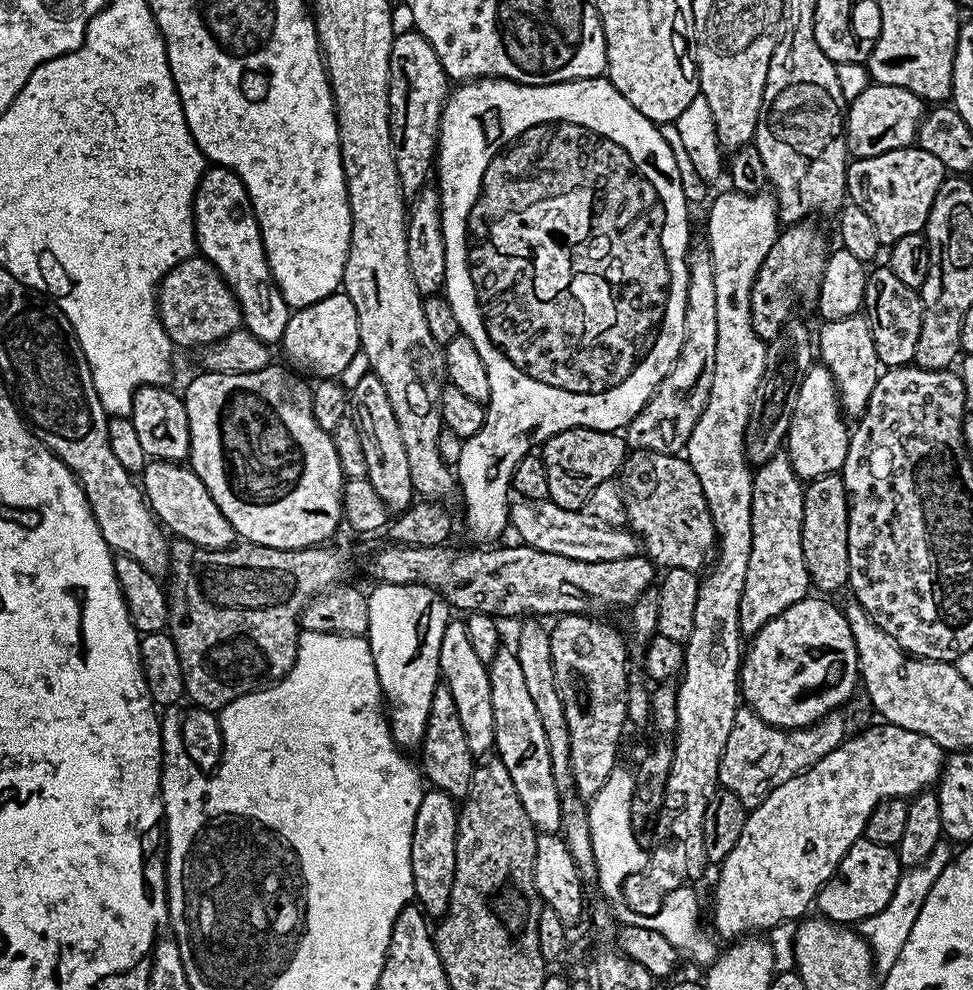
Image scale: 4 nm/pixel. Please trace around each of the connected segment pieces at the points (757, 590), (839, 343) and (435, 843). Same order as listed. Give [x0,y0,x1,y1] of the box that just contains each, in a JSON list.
[[738,455,810,634],[818,314,882,418],[410,787,460,909]]

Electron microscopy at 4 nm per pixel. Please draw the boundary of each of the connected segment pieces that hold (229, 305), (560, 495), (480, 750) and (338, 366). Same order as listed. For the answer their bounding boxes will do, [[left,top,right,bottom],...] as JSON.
[[156,254,241,349],[542,428,629,510],[440,619,496,757],[280,290,360,379]]

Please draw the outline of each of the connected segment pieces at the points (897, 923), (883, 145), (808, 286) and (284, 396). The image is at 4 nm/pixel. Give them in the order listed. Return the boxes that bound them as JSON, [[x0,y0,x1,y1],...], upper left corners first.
[[858,842,954,973],[844,83,926,157],[750,222,830,342],[182,366,345,548]]

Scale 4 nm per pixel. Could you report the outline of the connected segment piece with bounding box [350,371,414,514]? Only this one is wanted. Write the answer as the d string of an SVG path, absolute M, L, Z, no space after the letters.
M371 371L350 389L350 419L356 424L358 438L362 438L362 454L366 457L366 478L370 486L374 486L389 513L406 511L414 502L406 442L402 442L402 430L398 430L398 418L394 418L394 406L390 406L390 394L386 394L382 378Z

